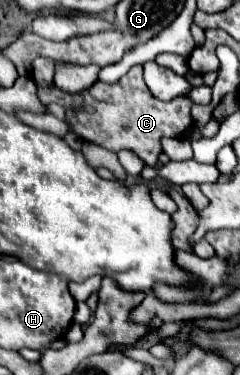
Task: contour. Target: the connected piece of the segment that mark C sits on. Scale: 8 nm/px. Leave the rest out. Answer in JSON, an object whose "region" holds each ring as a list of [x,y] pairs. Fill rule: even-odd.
{"region":[[[132,66],[128,70],[128,74],[124,74],[114,84],[96,82],[90,88],[86,88],[86,92],[80,92],[80,94],[62,92],[60,88],[54,88],[54,84],[48,84],[48,86],[36,84],[36,88],[38,88],[38,98],[44,106],[50,102],[56,102],[66,108],[66,118],[82,140],[94,142],[110,152],[132,150],[148,166],[158,164],[158,156],[162,152],[160,140],[164,136],[166,138],[184,138],[186,136],[184,132],[188,132],[194,124],[194,120],[190,116],[192,100],[186,96],[178,96],[176,100],[170,100],[170,102],[156,100],[142,80],[142,66]],[[80,104],[86,104],[86,106],[90,104],[94,108],[94,114],[68,112],[68,106],[80,106]]]}

